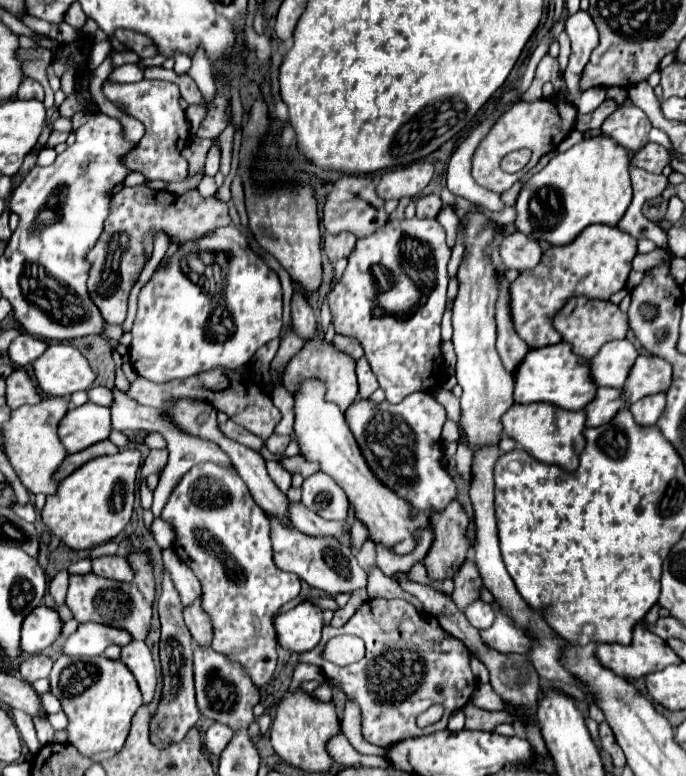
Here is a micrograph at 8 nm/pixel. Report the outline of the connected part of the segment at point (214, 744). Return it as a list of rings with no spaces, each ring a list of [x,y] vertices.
[[[212,724],[206,732],[204,732],[204,750],[212,756],[220,756],[220,752],[224,750],[224,746],[230,742],[232,738],[232,730],[228,726],[222,724]]]

